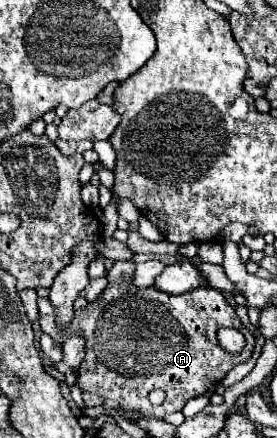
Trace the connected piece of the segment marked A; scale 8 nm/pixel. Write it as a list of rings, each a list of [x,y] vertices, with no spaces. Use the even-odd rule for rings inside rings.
[[[114,262],[106,276],[106,290],[86,308],[76,310],[76,320],[72,320],[72,328],[68,328],[68,336],[80,334],[88,340],[78,386],[84,392],[96,392],[116,400],[126,412],[138,410],[148,418],[164,418],[170,412],[182,410],[190,398],[206,394],[208,388],[214,382],[222,382],[236,364],[246,362],[254,350],[254,336],[240,322],[222,292],[200,286],[172,296],[152,286],[136,288],[132,284],[132,272],[134,262]],[[226,326],[244,334],[244,352],[230,354],[220,348],[216,332]],[[152,390],[166,392],[166,400],[160,406],[150,404],[148,394]]]

